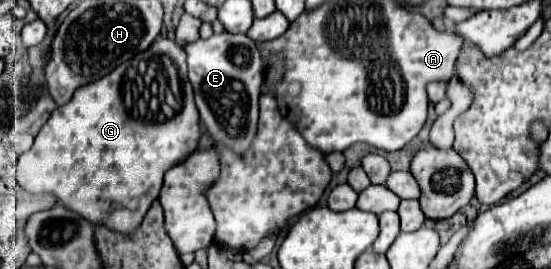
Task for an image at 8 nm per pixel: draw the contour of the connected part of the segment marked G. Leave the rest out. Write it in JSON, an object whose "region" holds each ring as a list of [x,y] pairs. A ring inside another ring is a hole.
{"region":[[[160,39],[150,49],[118,65],[110,75],[84,85],[66,105],[54,109],[36,135],[34,145],[18,159],[18,183],[30,193],[54,193],[68,209],[74,209],[92,223],[130,233],[158,197],[164,173],[194,153],[200,137],[200,117],[188,81],[186,51],[170,39]],[[160,81],[166,81],[164,105],[158,97]]]}

